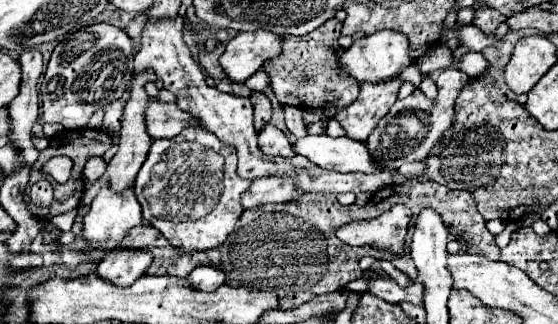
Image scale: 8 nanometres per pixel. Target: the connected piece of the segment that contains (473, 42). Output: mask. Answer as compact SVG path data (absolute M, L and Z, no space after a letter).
M465 25L459 29L459 41L471 51L483 51L485 47L493 45L497 39L483 35L475 25Z

